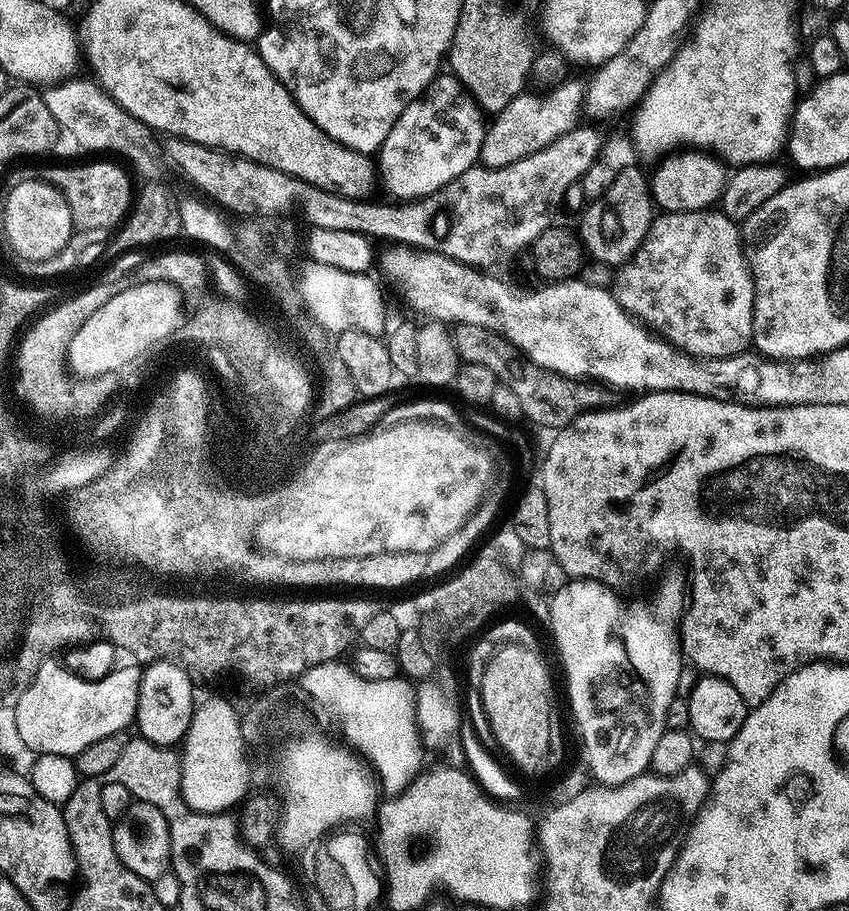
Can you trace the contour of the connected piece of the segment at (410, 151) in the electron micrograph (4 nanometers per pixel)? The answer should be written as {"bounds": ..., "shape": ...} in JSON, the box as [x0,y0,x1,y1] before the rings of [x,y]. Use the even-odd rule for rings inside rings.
{"bounds":[378,74,486,202],"shape":[[[441,74],[418,100],[410,102],[410,106],[402,110],[398,122],[394,122],[390,134],[386,134],[386,142],[382,142],[378,153],[378,180],[384,183],[385,190],[392,195],[389,197],[400,202],[423,200],[425,196],[444,190],[452,179],[457,179],[463,171],[470,170],[479,161],[486,128],[483,123],[480,125],[481,113],[471,103],[463,104],[460,96],[460,81],[451,74]]]}

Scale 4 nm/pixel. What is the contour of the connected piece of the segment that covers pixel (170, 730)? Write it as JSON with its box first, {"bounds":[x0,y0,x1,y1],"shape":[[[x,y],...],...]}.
{"bounds":[134,660,194,748],"shape":[[[157,660],[141,671],[134,728],[140,731],[137,733],[143,739],[163,748],[179,745],[183,741],[194,709],[191,679],[193,677],[187,668],[181,668],[170,660]]]}

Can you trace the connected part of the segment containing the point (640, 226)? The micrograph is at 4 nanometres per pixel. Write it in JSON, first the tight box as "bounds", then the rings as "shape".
{"bounds":[576,164,656,268],"shape":[[[632,164],[624,167],[621,165],[604,200],[608,203],[608,208],[604,212],[603,220],[593,225],[577,226],[576,233],[585,253],[590,258],[593,257],[602,264],[614,266],[613,268],[620,268],[627,264],[633,254],[644,244],[645,236],[656,217],[651,183],[647,173],[644,174]]]}

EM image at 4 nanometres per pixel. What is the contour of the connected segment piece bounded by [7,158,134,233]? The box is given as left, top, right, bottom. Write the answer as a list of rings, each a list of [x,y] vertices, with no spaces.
[[[92,158],[89,160],[92,160],[89,164],[48,164],[45,168],[40,169],[16,168],[9,174],[7,183],[13,185],[27,180],[44,180],[48,184],[53,184],[62,194],[62,198],[66,198],[66,206],[70,206],[73,225],[79,231],[102,230],[107,233],[109,230],[115,229],[127,217],[134,199],[134,187],[132,188],[131,178],[118,165],[108,161],[111,159]]]

